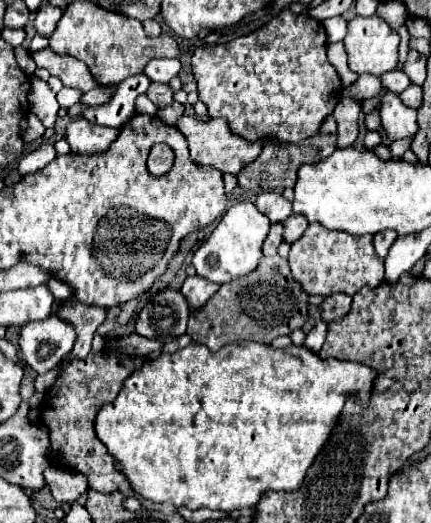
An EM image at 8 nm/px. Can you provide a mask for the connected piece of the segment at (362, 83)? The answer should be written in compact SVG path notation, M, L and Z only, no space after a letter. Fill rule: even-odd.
M360 75L356 85L350 87L350 89L344 89L342 95L350 97L350 99L362 99L362 101L366 101L366 99L378 95L380 87L382 87L382 83L380 83L378 77L374 77L374 75Z

